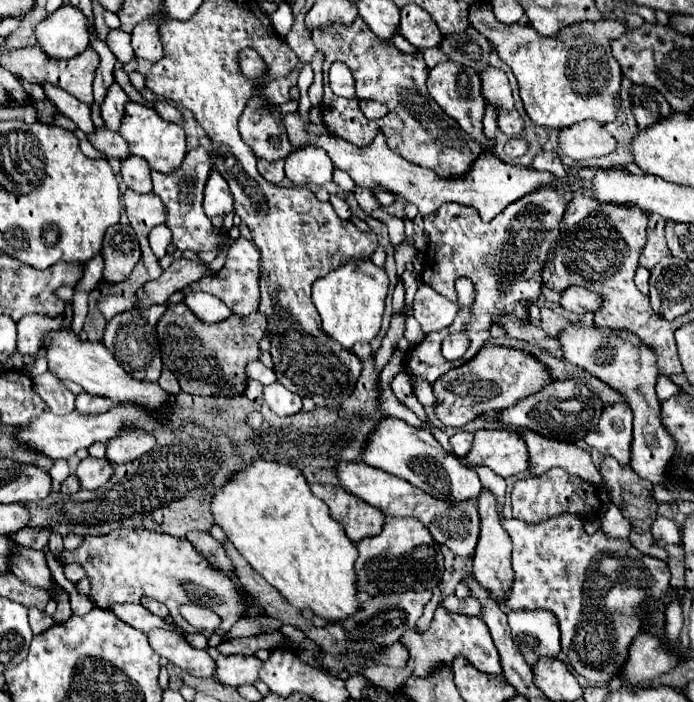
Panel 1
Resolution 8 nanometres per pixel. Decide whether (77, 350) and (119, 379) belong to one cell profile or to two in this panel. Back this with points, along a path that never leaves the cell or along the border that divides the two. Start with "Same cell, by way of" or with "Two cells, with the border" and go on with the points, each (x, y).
Same cell, by way of (79, 353)

